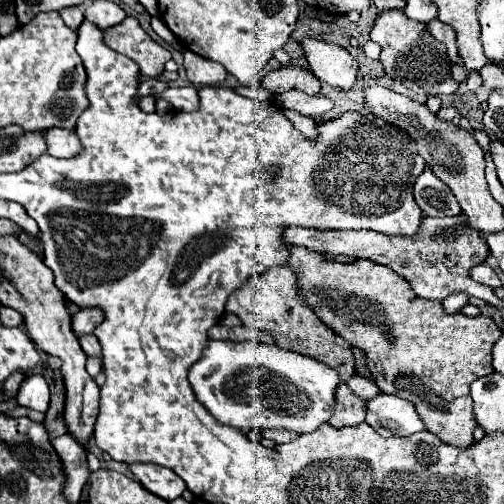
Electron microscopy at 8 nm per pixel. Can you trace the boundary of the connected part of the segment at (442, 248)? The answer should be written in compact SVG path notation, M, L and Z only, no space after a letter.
M465 215L457 217L425 217L421 231L415 237L387 237L375 231L321 231L305 227L287 227L283 239L291 245L303 245L307 249L327 253L327 255L351 255L359 259L371 259L379 265L389 265L395 273L409 281L417 297L443 301L451 293L467 293L483 299L489 305L497 305L493 289L475 283L469 277L469 269L483 263L489 255L489 247L479 231L471 229Z

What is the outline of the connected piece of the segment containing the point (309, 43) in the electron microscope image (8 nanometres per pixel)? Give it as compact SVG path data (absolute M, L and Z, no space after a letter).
M305 37L301 41L301 49L309 63L309 71L329 85L339 89L351 89L357 77L357 61L347 53L347 49L325 43L319 39Z

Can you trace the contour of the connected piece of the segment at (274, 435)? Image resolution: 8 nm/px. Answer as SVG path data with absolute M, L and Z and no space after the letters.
M265 429L265 431L261 431L261 435L265 439L275 441L275 443L287 443L287 441L293 441L295 439L293 431L283 431L283 429Z

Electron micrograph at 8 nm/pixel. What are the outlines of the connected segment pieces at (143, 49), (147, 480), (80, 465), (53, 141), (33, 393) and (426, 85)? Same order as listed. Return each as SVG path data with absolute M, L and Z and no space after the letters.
M127 17L123 23L105 31L105 45L113 51L133 59L141 67L141 75L159 77L171 53L157 45L137 23L135 17Z
M131 465L131 471L147 491L151 491L153 495L157 495L165 501L173 501L173 499L181 497L185 491L185 483L167 467Z
M69 433L51 439L51 443L55 451L61 453L61 461L65 465L65 475L67 475L67 483L63 489L65 499L77 503L81 497L81 489L91 475L89 465L87 465L87 453Z
M49 129L45 133L47 153L53 157L75 157L81 151L81 141L77 141L77 133L73 129Z
M37 373L29 375L19 387L17 403L27 409L35 409L35 411L45 413L49 407L49 387L47 387L45 379Z
M403 11L381 13L373 23L371 39L383 49L381 63L385 73L411 91L419 95L451 95L459 87L459 83L451 79L451 61L445 53L445 45L437 43L423 23L405 17Z

